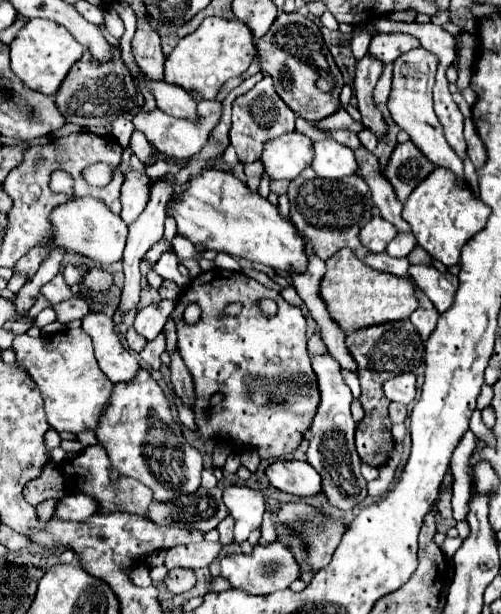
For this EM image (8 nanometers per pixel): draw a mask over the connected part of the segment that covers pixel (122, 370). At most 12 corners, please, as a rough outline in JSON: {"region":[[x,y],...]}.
{"region":[[87,313],[99,367],[129,383],[139,361],[123,347],[105,313]]}

